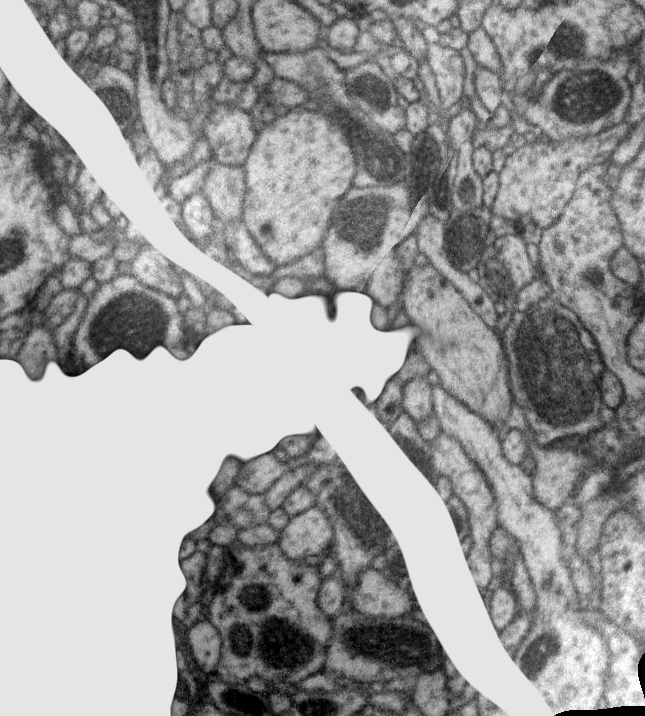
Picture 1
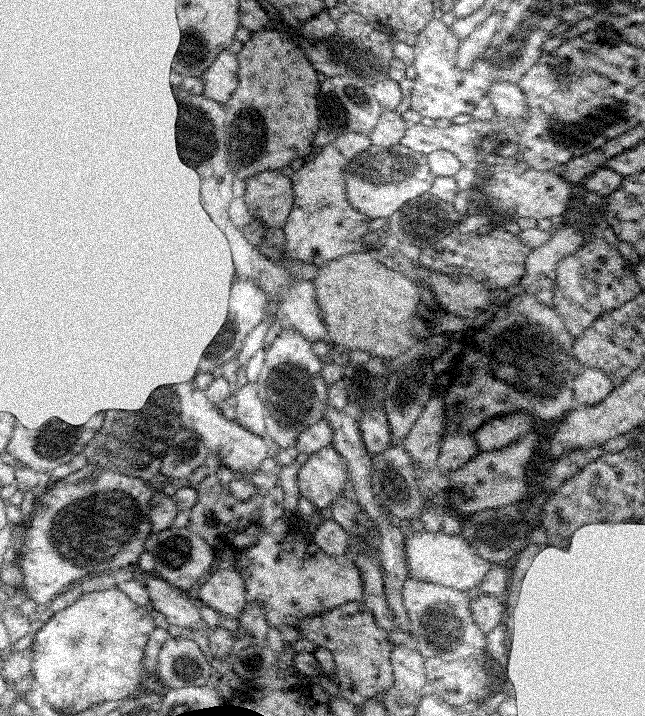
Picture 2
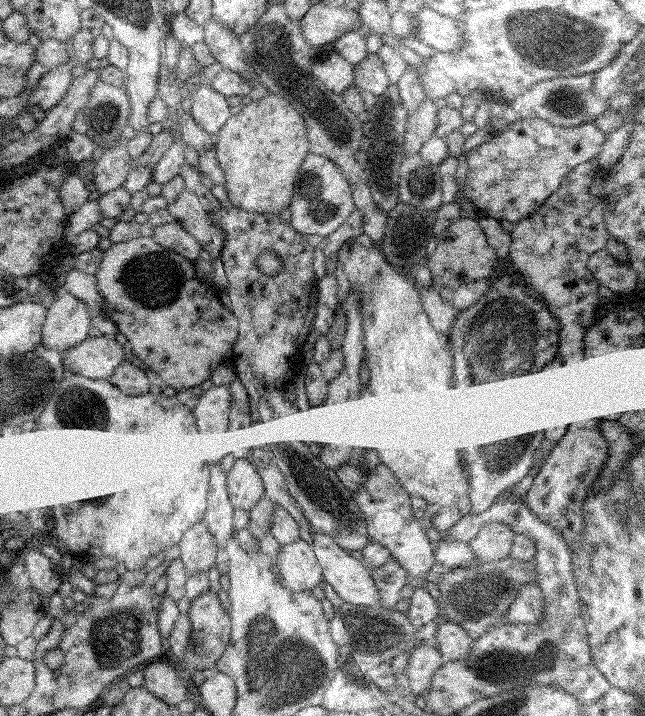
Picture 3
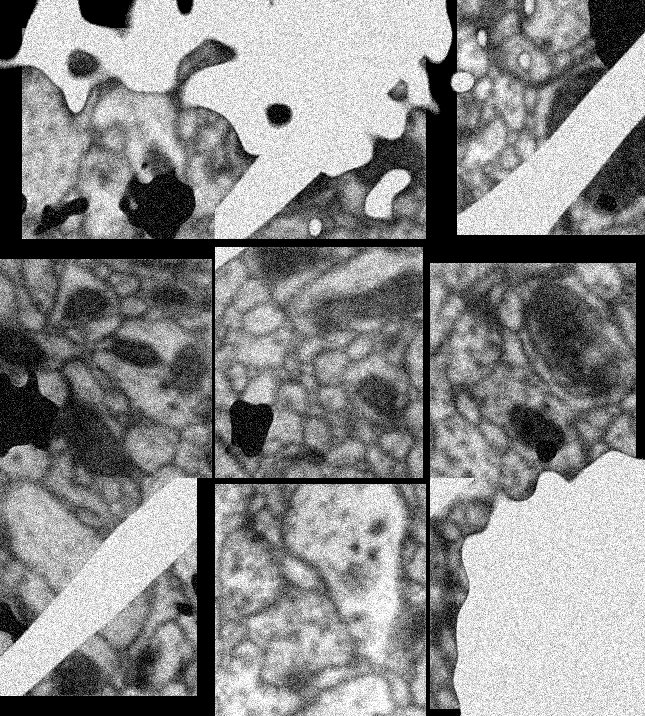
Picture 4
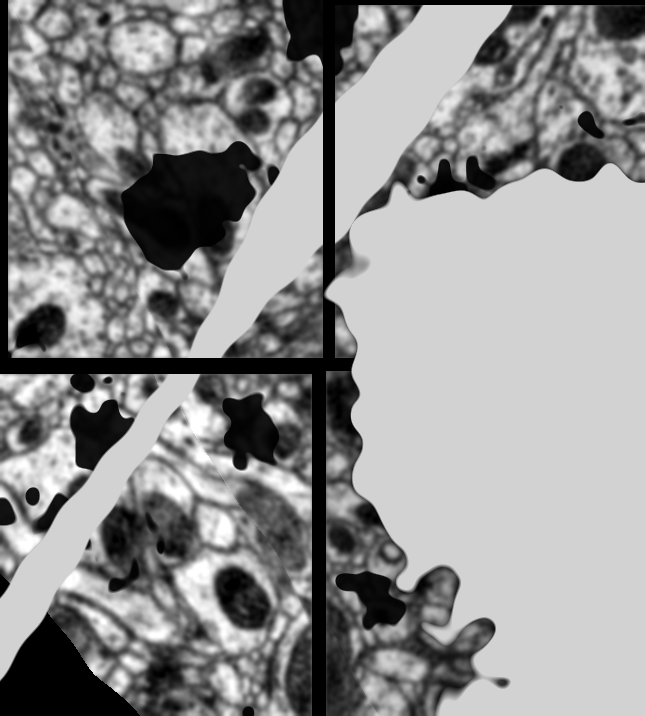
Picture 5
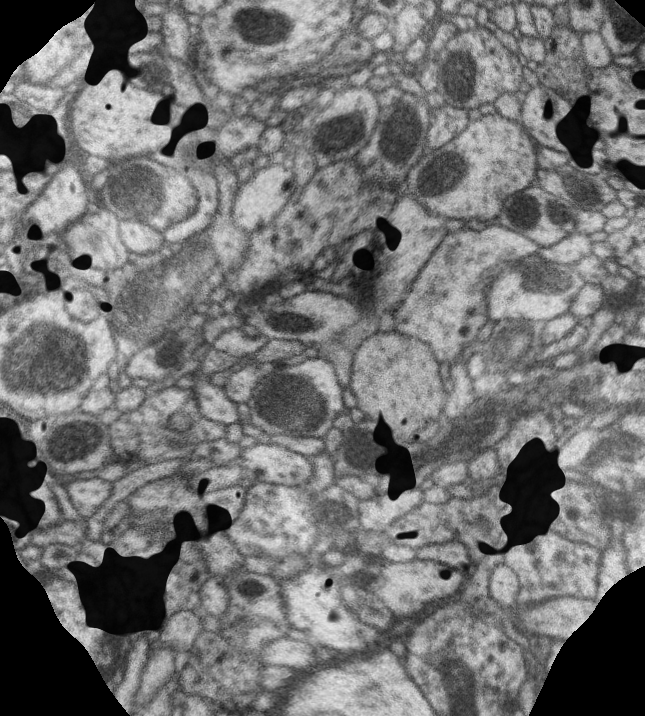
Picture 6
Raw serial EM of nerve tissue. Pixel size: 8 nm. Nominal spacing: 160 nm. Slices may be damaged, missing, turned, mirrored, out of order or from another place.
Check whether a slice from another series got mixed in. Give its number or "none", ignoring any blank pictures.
none

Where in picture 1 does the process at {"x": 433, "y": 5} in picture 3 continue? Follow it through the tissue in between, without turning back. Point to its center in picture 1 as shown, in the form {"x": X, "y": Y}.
{"x": 481, "y": 45}

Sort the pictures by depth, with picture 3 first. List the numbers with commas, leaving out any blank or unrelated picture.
3, 1, 4, 5, 2, 6

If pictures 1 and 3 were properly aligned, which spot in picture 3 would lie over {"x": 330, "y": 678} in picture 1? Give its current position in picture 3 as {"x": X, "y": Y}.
{"x": 343, "y": 702}

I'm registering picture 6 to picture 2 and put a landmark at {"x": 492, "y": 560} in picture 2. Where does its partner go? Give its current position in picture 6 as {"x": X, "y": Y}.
{"x": 343, "y": 621}

